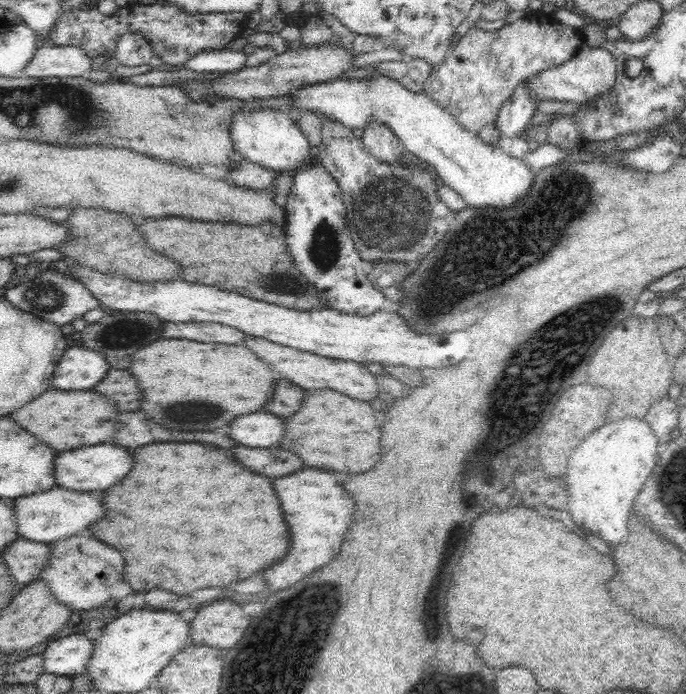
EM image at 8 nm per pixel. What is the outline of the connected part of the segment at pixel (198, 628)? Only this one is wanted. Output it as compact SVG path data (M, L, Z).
M228 600L212 602L200 608L190 622L190 642L214 648L232 648L248 628L250 618Z

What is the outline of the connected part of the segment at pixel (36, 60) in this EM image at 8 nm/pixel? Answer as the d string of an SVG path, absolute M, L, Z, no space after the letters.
M40 45L23 70L26 77L84 77L90 72L92 60L75 46Z

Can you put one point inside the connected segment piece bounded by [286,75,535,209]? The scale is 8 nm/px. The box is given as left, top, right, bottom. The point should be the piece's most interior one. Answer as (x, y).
(484, 175)

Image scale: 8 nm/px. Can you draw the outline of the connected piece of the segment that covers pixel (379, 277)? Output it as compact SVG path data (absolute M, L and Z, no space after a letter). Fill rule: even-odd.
M385 260L372 264L373 268L368 274L372 286L376 290L384 292L388 300L400 302L402 300L402 280L412 274L414 264L402 264L401 262L386 262Z

